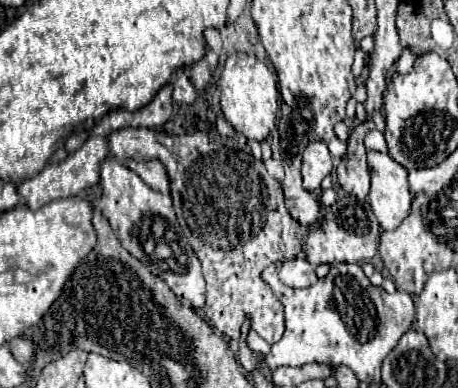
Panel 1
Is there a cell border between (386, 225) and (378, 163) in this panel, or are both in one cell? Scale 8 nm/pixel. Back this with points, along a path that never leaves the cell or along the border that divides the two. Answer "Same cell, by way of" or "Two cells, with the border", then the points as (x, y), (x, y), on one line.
Same cell, by way of (391, 203)

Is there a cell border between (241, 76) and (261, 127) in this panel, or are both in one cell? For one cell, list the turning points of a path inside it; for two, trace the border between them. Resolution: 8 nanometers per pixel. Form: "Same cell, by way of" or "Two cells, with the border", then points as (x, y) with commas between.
Same cell, by way of (235, 82), (257, 127)

